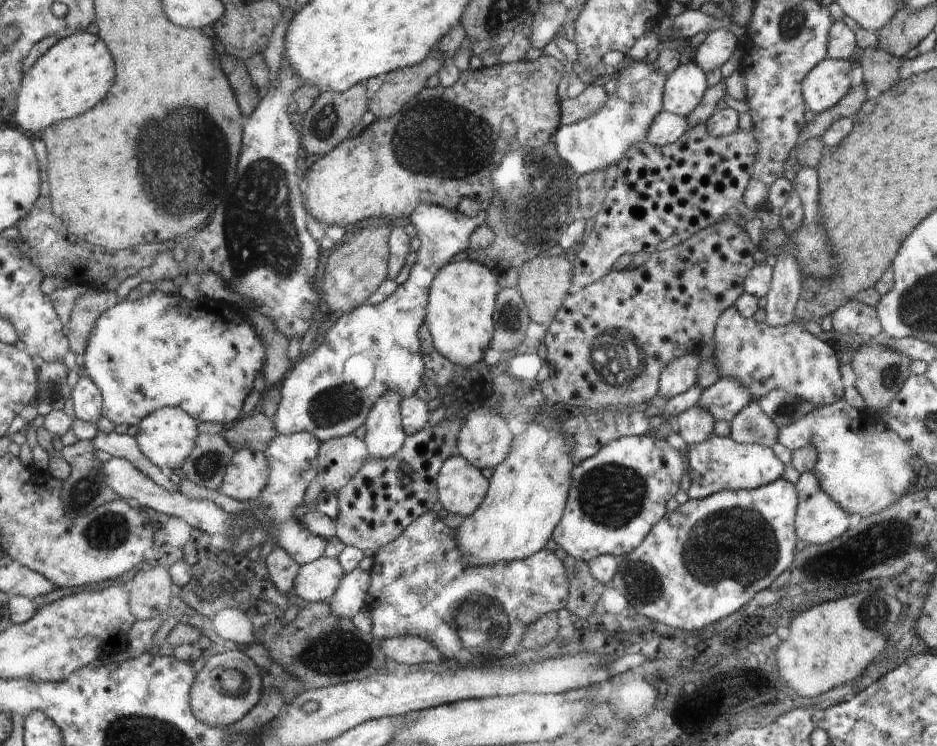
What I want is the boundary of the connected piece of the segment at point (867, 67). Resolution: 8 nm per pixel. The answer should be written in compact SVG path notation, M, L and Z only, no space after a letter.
M878 48L864 49L860 55L862 83L872 93L883 93L900 80L903 60Z

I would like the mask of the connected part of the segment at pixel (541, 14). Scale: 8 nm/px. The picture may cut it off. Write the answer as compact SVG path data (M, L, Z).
M560 1L540 4L531 25L532 36L529 39L532 47L542 49L551 40L556 40L560 36L564 22L568 20L567 10L567 6Z

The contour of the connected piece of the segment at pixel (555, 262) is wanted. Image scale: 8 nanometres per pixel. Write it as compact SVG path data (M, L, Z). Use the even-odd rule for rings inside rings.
M538 255L530 262L524 263L523 269L519 270L516 289L527 306L532 322L548 325L554 320L555 314L562 308L564 299L567 297L572 279L572 264L566 260L564 255Z

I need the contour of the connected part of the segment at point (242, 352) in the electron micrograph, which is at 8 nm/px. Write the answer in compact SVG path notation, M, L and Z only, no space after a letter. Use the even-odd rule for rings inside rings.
M155 290L148 297L136 301L118 302L102 314L99 320L95 322L94 332L92 332L90 340L87 342L86 352L83 355L84 364L81 370L100 389L103 398L101 410L103 416L116 425L138 425L147 414L154 413L155 410L164 407L180 407L182 410L187 411L189 415L192 415L192 418L199 419L200 422L214 422L226 426L230 422L234 423L234 420L240 416L240 412L247 411L243 410L242 404L244 404L244 400L246 400L250 391L253 390L254 379L262 374L266 349L257 330L238 312L237 308L230 304L209 299L204 294L194 300L189 300L179 294L163 293Z

